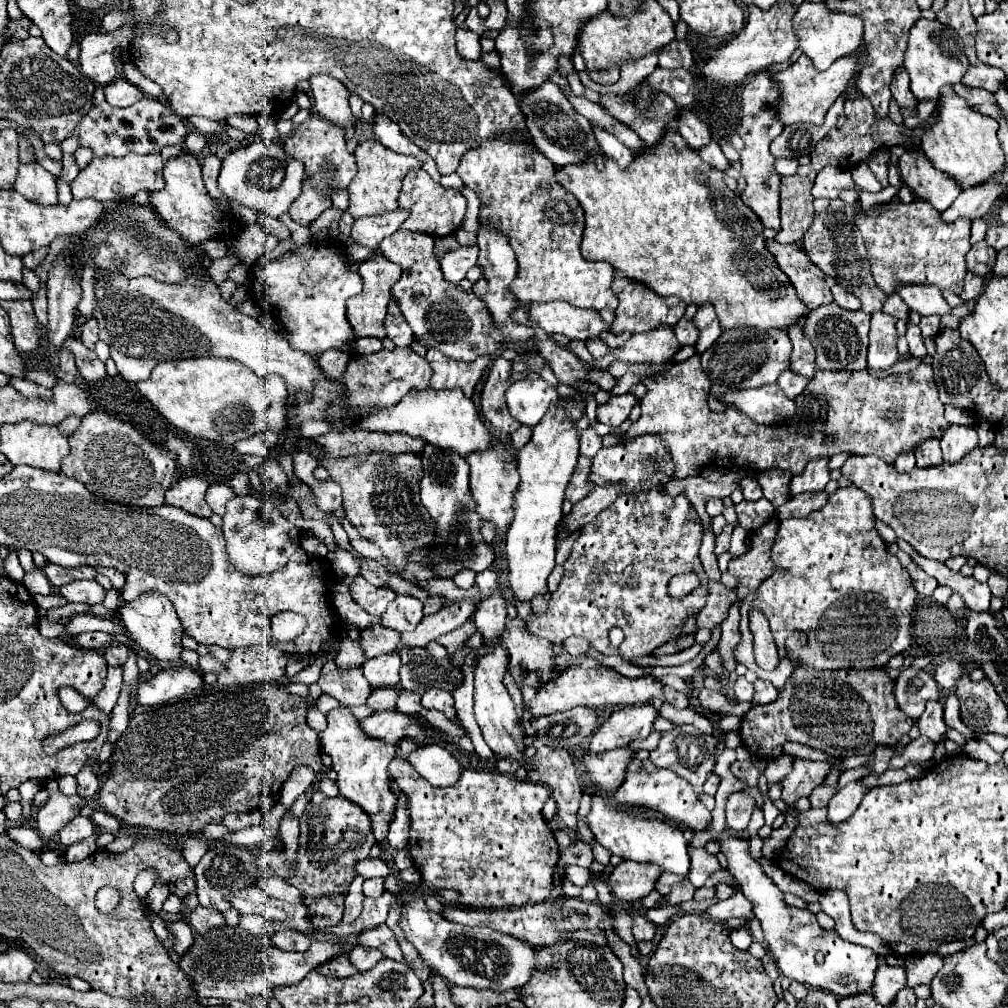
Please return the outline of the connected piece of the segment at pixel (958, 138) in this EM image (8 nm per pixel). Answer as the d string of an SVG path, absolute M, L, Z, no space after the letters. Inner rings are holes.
M945 87L939 101L939 117L933 127L927 127L921 149L935 169L953 177L961 189L969 189L987 183L1003 171L1003 147L997 139L997 131L999 123L995 119L975 113L951 87Z

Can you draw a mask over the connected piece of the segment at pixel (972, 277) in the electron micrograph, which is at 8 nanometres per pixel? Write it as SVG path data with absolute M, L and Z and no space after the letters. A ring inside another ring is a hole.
M967 271L967 275L965 275L965 285L963 285L963 291L959 293L959 297L965 299L965 301L971 301L971 299L979 297L981 293L983 293L983 279L981 279L979 275Z

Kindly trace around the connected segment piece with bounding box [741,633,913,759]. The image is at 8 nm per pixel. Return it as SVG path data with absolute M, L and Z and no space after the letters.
M793 633L787 641L787 653L797 663L785 689L775 703L753 705L743 723L743 747L761 759L775 759L783 755L787 741L809 743L831 757L871 755L879 745L893 747L909 729L913 719L897 709L893 697L895 681L883 669L837 669L819 671L813 667L813 649L809 649L805 633Z

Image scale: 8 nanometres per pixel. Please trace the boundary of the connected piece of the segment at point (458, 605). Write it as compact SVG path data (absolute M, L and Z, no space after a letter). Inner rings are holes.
M461 599L461 601L451 601L449 607L427 615L421 619L421 623L413 629L413 631L405 631L399 637L399 645L407 645L407 647L425 647L429 641L461 627L461 623L465 623L471 613L477 609L473 599Z

